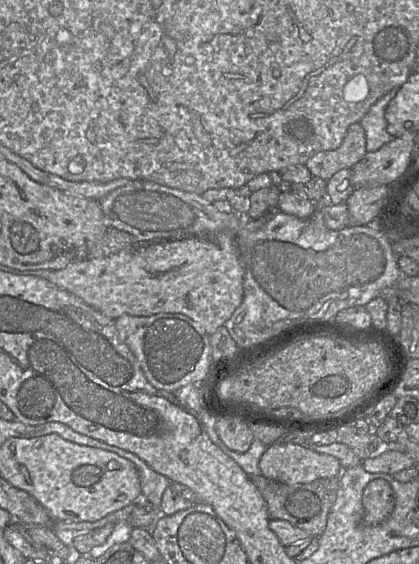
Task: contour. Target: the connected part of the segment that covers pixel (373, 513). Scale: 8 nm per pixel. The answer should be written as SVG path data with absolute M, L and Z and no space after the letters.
M383 479L369 482L362 493L363 524L374 526L384 522L395 507L391 485Z

